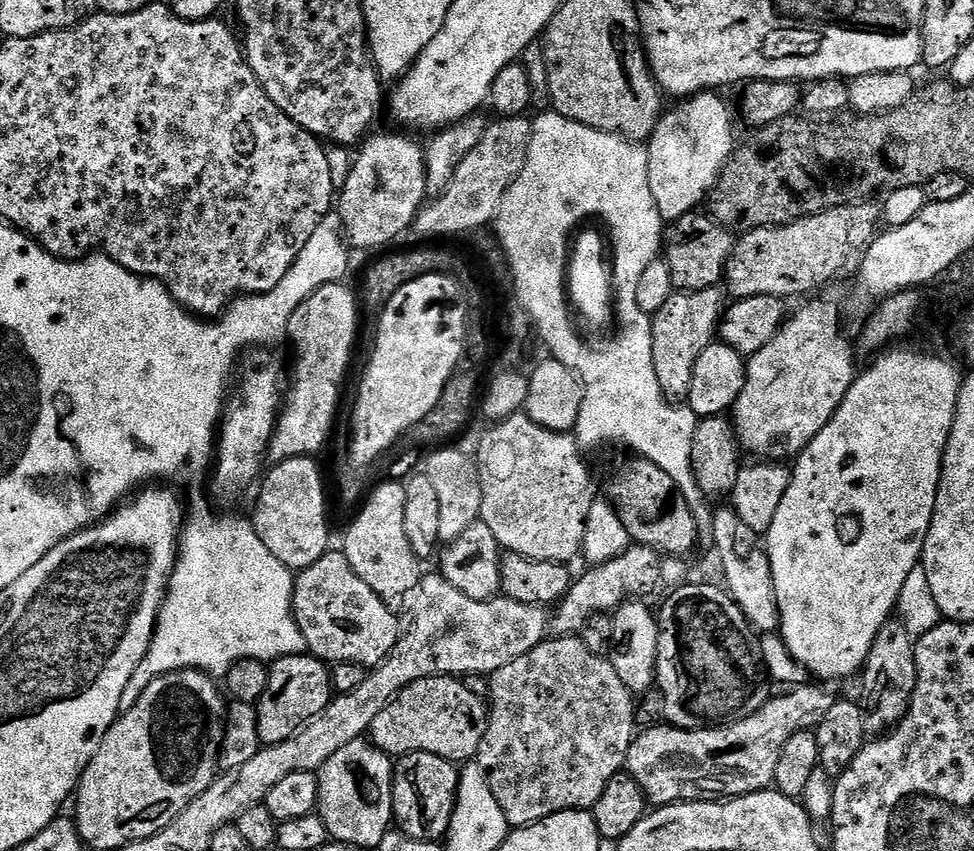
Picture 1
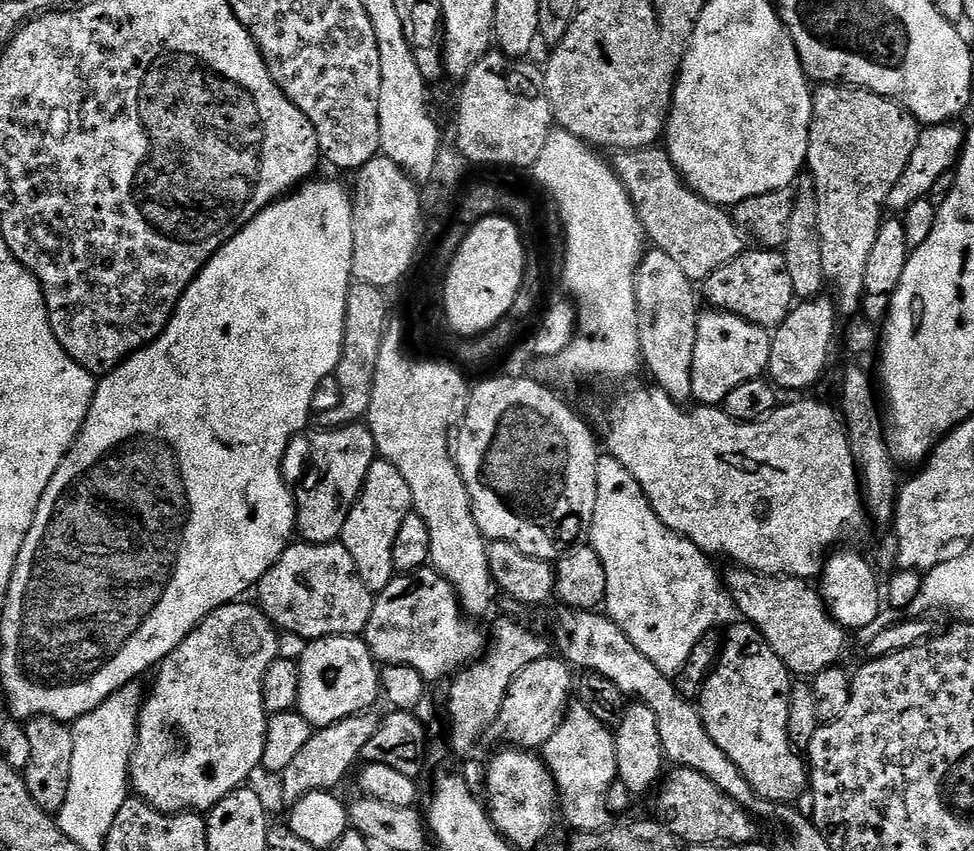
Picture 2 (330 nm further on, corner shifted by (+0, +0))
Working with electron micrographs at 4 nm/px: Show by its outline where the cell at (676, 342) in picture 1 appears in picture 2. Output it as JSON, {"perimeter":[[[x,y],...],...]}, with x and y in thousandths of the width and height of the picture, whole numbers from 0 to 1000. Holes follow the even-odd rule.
{"perimeter":[[[765,294],[758,303],[737,313],[721,331],[726,361],[737,367],[748,367],[761,371],[766,378],[780,385],[796,388],[811,370],[817,347],[807,318],[807,303],[801,294]]]}

